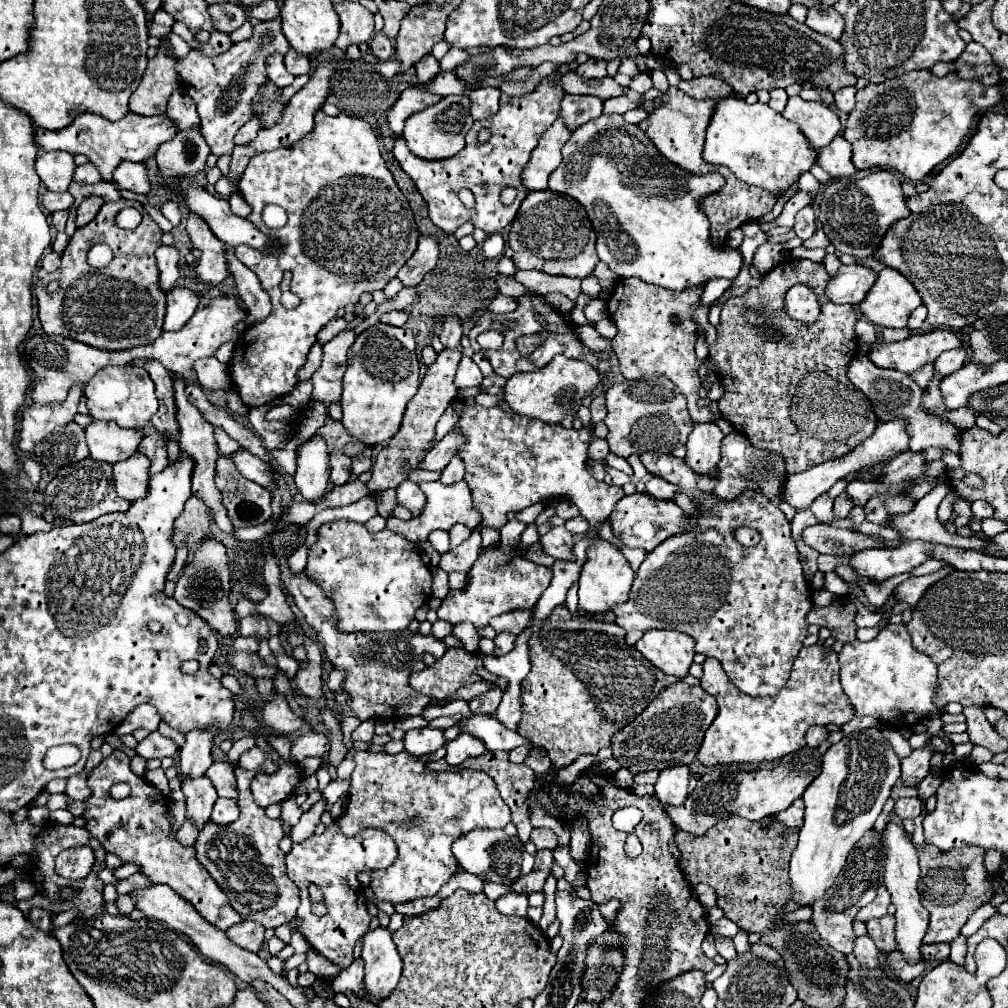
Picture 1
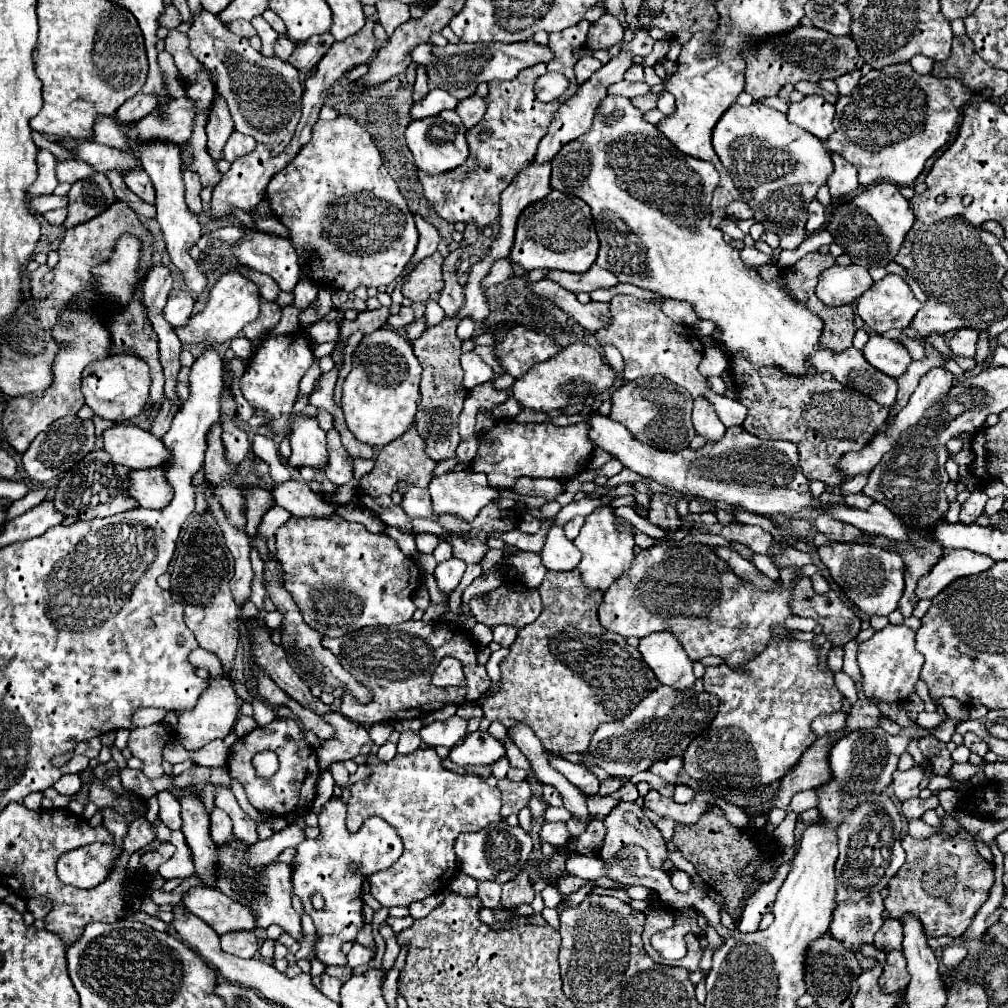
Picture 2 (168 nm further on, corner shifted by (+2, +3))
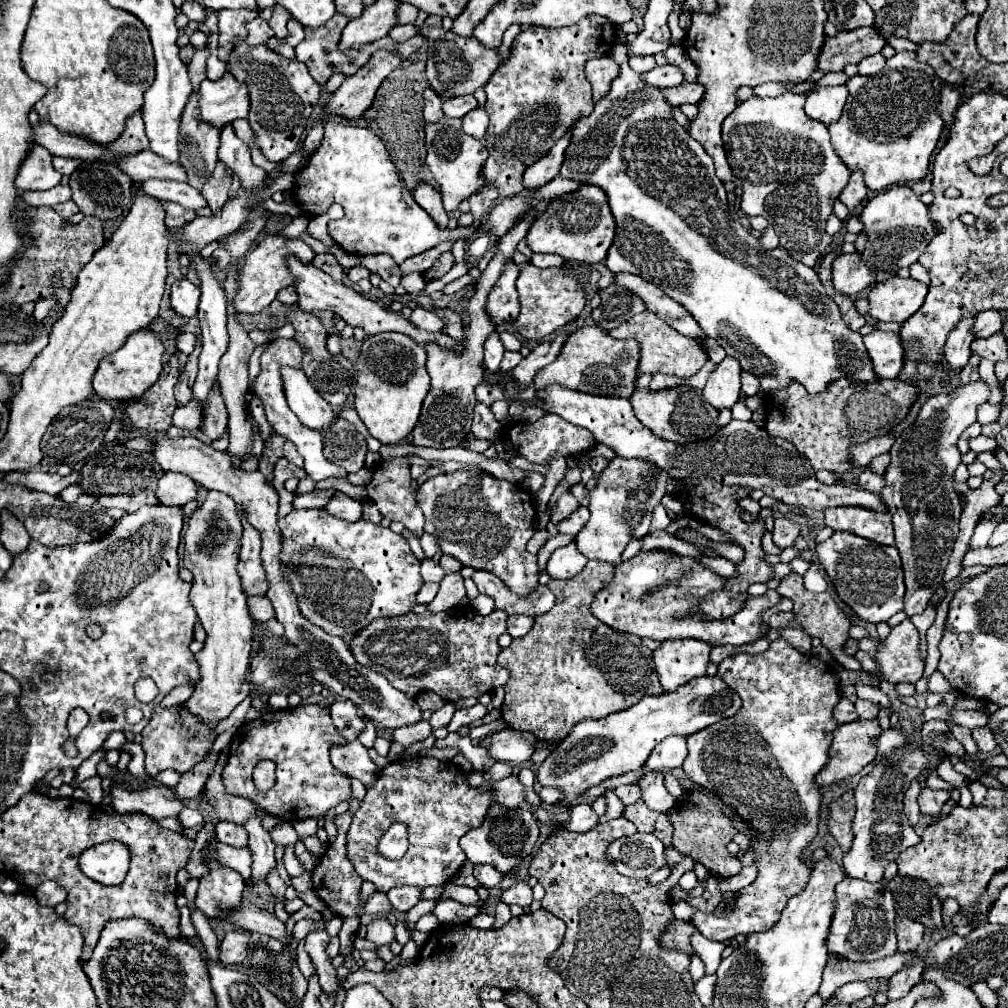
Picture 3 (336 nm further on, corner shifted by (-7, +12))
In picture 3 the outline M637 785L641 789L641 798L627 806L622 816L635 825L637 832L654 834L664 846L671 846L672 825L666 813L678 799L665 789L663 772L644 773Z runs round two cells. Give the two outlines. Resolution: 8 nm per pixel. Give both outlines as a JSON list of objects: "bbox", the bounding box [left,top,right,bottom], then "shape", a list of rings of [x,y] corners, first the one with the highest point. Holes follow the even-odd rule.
[{"bbox":[637,772,678,814],"shape":[[[663,772],[644,773],[637,785],[639,785],[642,793],[640,799],[653,811],[666,814],[668,809],[671,809],[678,802],[678,799],[674,799],[665,789]]]},{"bbox":[622,799,672,846],"shape":[[[642,799],[627,806],[622,816],[635,825],[637,832],[654,834],[664,846],[672,845],[672,825],[667,815],[651,810]]]}]

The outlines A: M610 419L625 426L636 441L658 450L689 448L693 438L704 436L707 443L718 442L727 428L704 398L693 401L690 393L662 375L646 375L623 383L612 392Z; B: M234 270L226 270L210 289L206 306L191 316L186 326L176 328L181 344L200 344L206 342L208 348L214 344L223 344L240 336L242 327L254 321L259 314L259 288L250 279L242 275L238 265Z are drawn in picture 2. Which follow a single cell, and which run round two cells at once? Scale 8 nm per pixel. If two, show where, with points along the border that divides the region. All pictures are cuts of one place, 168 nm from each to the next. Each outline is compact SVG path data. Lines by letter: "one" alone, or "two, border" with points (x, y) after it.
A: two, border (693, 401), (690, 418), (693, 431), (696, 434)
B: one

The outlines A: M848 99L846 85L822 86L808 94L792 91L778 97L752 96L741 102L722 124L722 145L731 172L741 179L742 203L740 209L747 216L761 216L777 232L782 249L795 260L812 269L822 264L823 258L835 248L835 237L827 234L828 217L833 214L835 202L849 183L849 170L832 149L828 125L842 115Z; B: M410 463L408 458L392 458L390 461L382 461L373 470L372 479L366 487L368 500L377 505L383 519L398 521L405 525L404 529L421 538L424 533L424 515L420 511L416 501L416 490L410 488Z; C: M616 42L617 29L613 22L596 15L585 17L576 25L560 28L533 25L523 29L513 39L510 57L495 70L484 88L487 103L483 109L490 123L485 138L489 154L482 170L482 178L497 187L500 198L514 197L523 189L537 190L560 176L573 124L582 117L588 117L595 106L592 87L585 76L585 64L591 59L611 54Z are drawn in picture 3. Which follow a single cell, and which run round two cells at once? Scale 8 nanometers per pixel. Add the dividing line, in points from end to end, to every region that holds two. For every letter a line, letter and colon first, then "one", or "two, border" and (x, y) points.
A: two, border (806, 94), (803, 110), (809, 116), (827, 126)
B: one
C: two, border (570, 130), (544, 156), (525, 170), (522, 174), (522, 185), (524, 188)

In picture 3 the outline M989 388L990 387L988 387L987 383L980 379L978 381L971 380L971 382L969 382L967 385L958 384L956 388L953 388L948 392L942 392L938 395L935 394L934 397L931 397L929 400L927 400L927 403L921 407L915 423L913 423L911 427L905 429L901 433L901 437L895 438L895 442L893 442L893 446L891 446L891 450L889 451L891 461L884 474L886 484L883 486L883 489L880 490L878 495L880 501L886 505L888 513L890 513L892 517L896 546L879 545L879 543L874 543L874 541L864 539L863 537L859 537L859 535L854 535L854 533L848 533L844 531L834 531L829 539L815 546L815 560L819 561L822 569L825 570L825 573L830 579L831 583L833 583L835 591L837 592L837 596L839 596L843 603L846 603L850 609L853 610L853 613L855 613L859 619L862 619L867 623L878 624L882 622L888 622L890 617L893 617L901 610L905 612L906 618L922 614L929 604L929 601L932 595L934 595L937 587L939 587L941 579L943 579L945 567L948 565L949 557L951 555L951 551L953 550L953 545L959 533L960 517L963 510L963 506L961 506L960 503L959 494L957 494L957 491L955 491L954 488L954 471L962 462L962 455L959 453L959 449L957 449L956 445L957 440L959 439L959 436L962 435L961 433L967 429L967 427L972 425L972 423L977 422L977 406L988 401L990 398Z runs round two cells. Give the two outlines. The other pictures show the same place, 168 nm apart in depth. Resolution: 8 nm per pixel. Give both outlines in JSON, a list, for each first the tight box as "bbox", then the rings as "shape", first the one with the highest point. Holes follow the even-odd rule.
[{"bbox":[878,379,989,618],"shape":[[[980,379],[935,394],[921,407],[915,423],[895,438],[889,451],[891,461],[884,474],[886,484],[878,495],[892,517],[906,588],[902,609],[906,618],[925,611],[943,579],[963,510],[954,488],[954,471],[962,462],[956,444],[961,433],[977,422],[977,406],[988,401],[989,388]]]},{"bbox":[814,531,906,624],"shape":[[[834,531],[829,539],[815,546],[814,556],[833,583],[837,596],[859,619],[874,624],[888,622],[903,609],[906,588],[896,546],[883,546],[854,533]]]}]

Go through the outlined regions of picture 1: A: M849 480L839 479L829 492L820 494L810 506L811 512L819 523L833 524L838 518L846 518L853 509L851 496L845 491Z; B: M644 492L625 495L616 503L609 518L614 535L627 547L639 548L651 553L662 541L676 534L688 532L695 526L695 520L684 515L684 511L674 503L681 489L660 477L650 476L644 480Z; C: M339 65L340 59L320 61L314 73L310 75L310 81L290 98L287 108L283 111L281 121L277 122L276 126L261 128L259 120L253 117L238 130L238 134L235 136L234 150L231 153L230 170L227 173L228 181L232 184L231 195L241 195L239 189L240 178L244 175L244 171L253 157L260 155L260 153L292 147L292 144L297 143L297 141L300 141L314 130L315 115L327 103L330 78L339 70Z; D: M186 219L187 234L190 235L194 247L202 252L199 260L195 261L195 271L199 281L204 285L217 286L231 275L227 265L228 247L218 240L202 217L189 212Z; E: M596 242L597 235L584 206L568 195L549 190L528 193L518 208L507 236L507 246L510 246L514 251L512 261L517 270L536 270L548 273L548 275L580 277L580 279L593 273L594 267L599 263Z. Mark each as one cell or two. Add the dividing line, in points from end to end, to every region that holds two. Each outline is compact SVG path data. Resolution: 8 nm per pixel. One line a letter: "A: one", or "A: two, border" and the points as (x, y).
A: two, border (844, 491), (833, 501), (832, 509), (837, 518)
B: two, border (644, 492), (656, 498), (673, 502)
C: two, border (260, 127), (256, 136), (251, 141), (244, 145), (235, 146)
D: one
E: one

